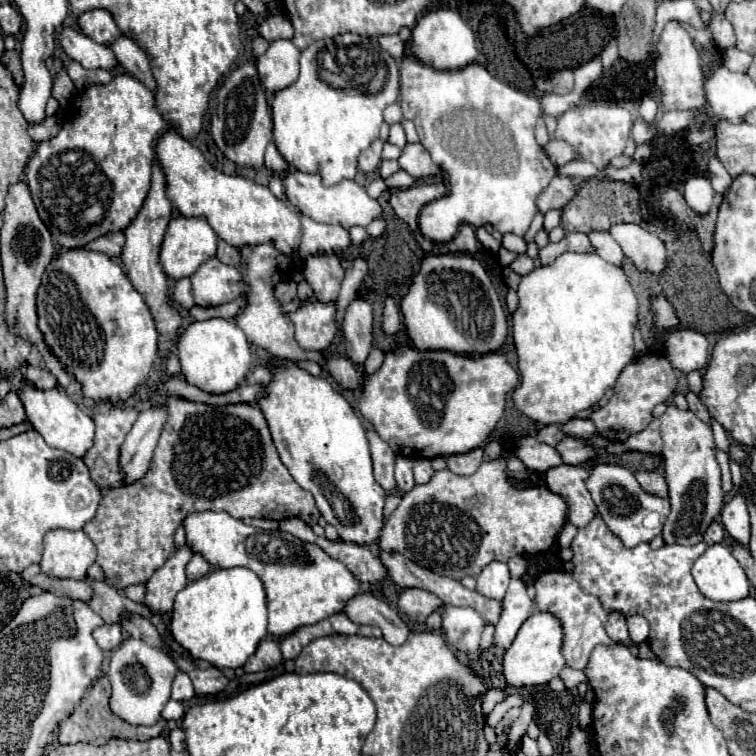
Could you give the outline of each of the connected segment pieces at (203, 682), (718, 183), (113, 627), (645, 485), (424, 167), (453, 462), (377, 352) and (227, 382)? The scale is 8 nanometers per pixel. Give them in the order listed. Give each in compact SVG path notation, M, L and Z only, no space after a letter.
M178 654L174 656L174 662L178 664L180 670L184 670L184 672L190 676L190 680L192 680L194 690L196 690L198 696L218 694L218 692L226 690L228 684L230 684L230 680L224 676L224 672L218 670L218 668L214 668L214 666L210 666L210 668L206 668L206 670L200 670L200 668L196 668L190 660L184 660L184 658L178 656Z
M708 158L708 166L710 166L710 182L716 194L724 194L728 190L728 186L732 184L730 174L726 172L726 168L716 160L716 158Z
M104 624L98 630L94 630L94 638L102 650L116 650L120 642L124 640L122 636L122 626L120 624Z
M638 472L636 480L640 482L644 492L656 494L660 498L668 496L668 486L666 486L666 480L664 480L662 474L658 474L658 472Z
M408 142L402 148L402 156L398 158L398 164L402 170L406 170L414 178L424 178L428 174L440 172L440 168L430 160L430 154L426 152L426 148L420 142L416 142L416 144Z
M476 448L476 450L470 450L466 454L448 456L446 464L448 464L450 472L460 474L460 476L468 476L468 474L474 474L478 470L478 466L482 464L482 458L484 458L482 448Z
M372 348L366 362L364 362L364 374L374 374L384 362L384 352L380 348Z
M222 318L190 324L184 330L184 334L178 338L178 358L186 382L210 394L224 394L240 386L252 362L250 344L244 332L232 320L222 320Z

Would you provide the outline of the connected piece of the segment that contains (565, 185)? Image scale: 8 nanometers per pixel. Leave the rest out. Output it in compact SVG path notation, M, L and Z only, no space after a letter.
M554 176L552 182L548 184L548 188L544 190L544 194L540 194L540 198L536 198L536 208L538 212L546 214L548 210L556 210L566 206L576 194L576 186L572 178L560 178Z

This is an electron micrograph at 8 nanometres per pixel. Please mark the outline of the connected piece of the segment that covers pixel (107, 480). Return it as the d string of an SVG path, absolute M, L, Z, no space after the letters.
M112 408L112 412L108 414L94 412L92 418L96 424L96 440L84 456L84 464L88 466L92 480L102 490L122 486L122 476L118 468L120 444L138 418L138 412L132 408Z

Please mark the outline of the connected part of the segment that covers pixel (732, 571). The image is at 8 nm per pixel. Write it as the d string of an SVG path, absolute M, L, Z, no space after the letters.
M712 544L694 562L692 576L700 592L714 602L734 602L748 596L750 582L732 552L722 544Z

